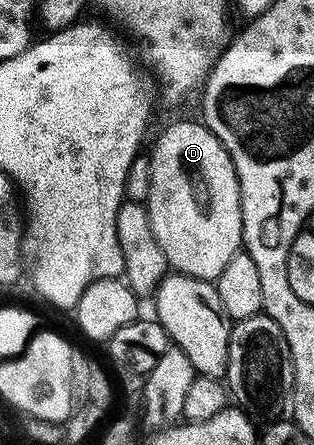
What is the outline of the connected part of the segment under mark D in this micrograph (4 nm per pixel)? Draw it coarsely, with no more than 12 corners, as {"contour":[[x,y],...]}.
{"contour":[[206,125],[149,153],[151,230],[214,282],[243,244],[239,176]]}

